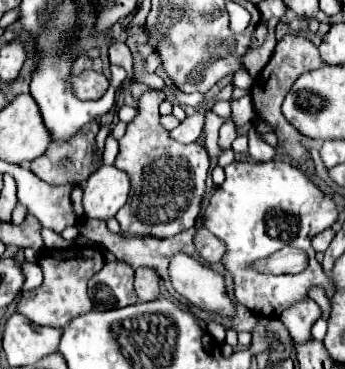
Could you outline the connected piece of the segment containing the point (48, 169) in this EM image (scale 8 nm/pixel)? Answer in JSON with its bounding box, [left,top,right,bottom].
[31,121,99,185]

